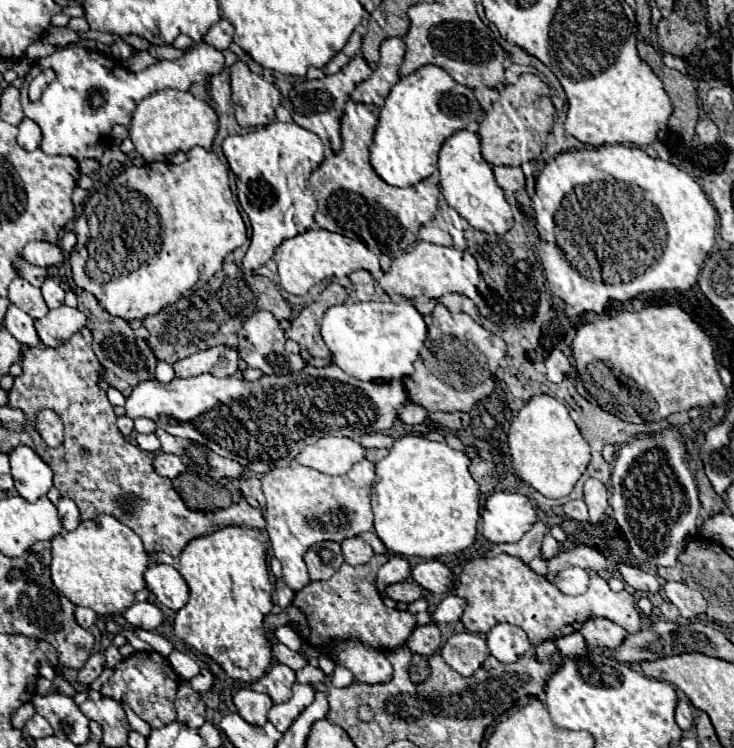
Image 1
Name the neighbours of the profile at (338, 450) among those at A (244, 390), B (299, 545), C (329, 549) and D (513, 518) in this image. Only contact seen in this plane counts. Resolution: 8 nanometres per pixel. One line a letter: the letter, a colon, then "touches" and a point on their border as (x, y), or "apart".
A: touches (325, 436)
B: touches (329, 474)
C: apart
D: apart

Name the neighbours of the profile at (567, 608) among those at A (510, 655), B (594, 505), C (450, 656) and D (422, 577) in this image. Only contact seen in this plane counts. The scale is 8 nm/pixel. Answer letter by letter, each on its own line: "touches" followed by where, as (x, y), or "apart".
A: touches (515, 626)
B: apart
C: touches (474, 633)
D: touches (453, 584)

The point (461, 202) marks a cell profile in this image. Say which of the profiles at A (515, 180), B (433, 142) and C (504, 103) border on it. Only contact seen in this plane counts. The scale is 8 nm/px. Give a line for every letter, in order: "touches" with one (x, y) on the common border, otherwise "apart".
A: touches (497, 182)
B: touches (443, 143)
C: touches (481, 151)

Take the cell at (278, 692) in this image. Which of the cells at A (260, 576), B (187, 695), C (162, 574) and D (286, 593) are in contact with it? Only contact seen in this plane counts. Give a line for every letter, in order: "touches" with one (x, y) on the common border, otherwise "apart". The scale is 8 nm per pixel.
A: touches (262, 676)
B: apart
C: apart
D: apart

